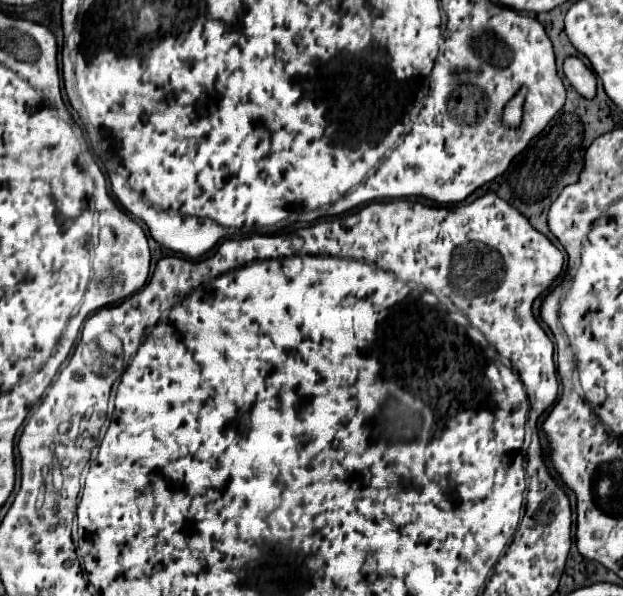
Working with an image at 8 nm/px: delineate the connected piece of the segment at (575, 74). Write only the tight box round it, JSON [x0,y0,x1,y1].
[564,56,596,98]

